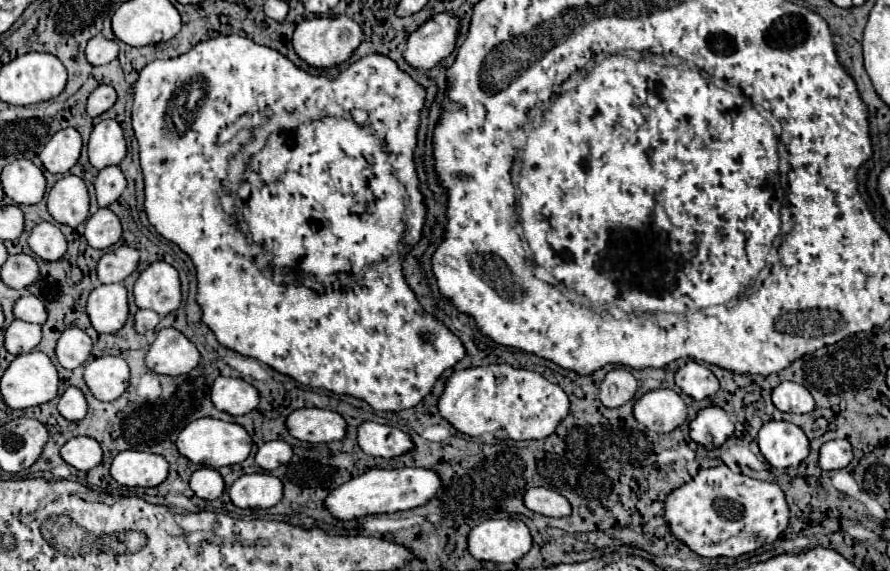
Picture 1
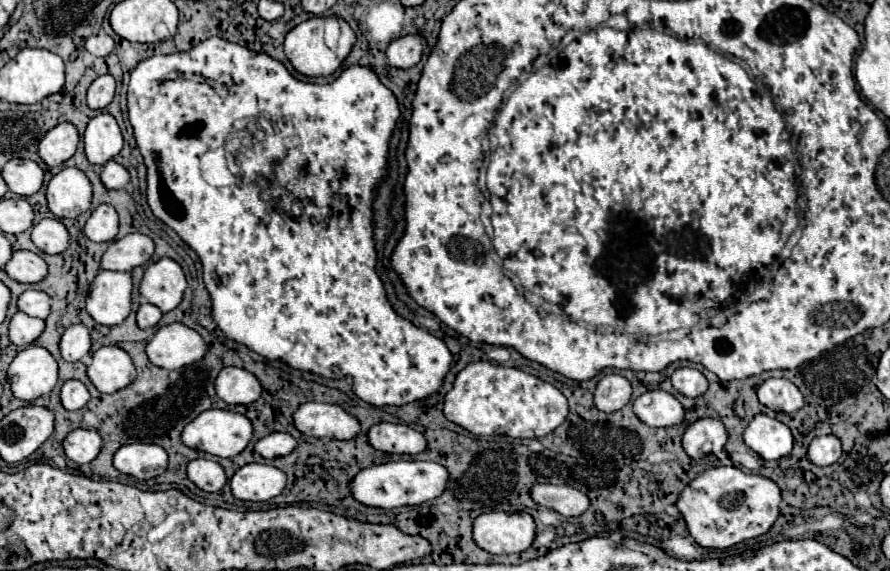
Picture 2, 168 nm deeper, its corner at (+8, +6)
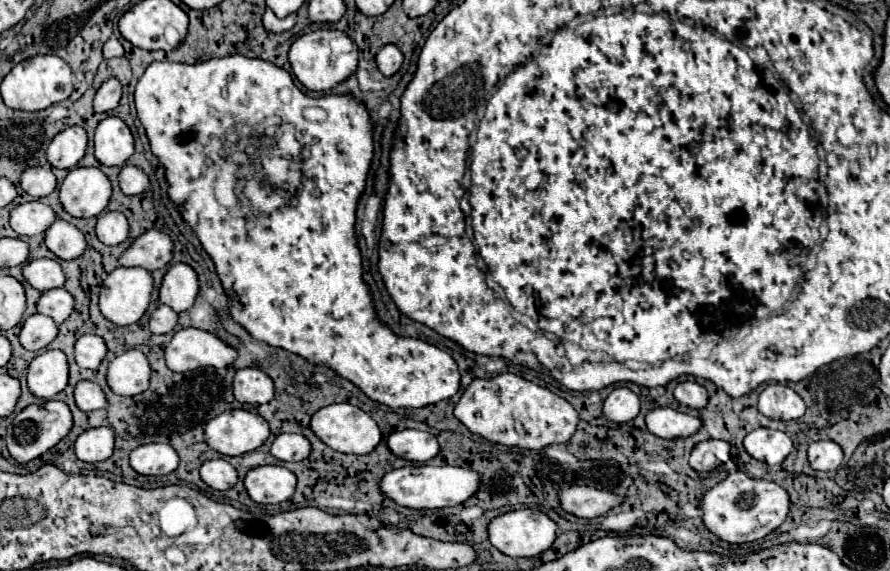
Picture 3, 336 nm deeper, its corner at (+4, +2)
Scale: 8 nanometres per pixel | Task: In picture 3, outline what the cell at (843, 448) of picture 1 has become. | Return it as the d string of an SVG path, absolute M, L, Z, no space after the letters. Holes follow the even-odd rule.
M820 440L808 446L808 460L814 470L836 470L842 464L842 448L832 440Z

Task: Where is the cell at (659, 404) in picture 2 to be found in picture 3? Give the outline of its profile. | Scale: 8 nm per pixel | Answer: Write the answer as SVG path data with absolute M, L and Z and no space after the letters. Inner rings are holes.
M654 408L646 416L648 430L664 440L688 438L702 428L702 420L692 414L676 412L672 408Z

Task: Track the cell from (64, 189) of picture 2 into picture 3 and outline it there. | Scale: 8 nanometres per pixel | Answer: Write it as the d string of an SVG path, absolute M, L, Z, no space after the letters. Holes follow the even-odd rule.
M74 168L60 186L64 210L76 218L100 216L112 196L112 182L100 168Z

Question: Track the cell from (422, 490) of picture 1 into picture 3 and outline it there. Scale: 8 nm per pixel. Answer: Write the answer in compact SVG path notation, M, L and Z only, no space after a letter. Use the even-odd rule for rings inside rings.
M406 466L406 468L398 468L388 472L382 482L380 488L382 492L406 506L406 508L446 508L446 506L458 506L462 502L466 502L472 494L476 494L482 486L482 474L474 472L474 470L466 470L460 466Z

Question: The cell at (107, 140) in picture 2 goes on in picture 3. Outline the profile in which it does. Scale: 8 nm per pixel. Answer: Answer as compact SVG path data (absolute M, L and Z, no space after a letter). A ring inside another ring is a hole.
M104 118L94 134L96 158L106 166L122 166L134 154L134 136L124 120Z

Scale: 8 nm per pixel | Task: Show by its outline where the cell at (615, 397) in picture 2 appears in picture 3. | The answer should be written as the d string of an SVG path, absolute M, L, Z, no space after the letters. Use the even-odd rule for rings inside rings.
M620 386L620 388L614 388L610 392L610 396L604 400L604 416L616 424L622 424L622 422L628 422L628 420L634 420L640 412L640 400L638 396L626 388L626 386Z

